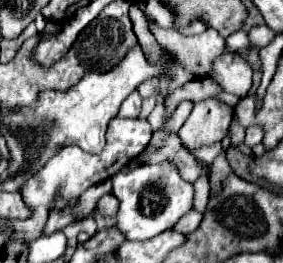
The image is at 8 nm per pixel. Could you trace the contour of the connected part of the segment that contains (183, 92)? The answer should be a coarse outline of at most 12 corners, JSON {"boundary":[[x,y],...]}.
{"boundary":[[208,79],[190,81],[164,93],[164,123],[178,103],[202,101],[222,93]]}

